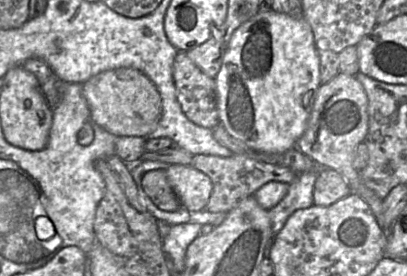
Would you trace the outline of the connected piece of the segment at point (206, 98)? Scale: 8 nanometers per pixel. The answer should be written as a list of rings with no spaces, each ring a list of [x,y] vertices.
[[[178,51],[175,57],[173,79],[178,101],[189,120],[209,129],[220,124],[216,81],[203,73],[186,51]]]

